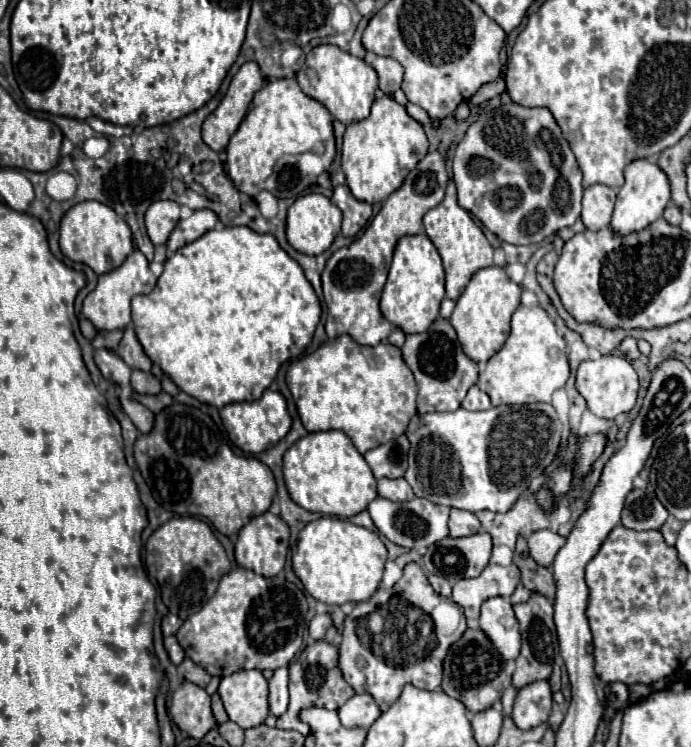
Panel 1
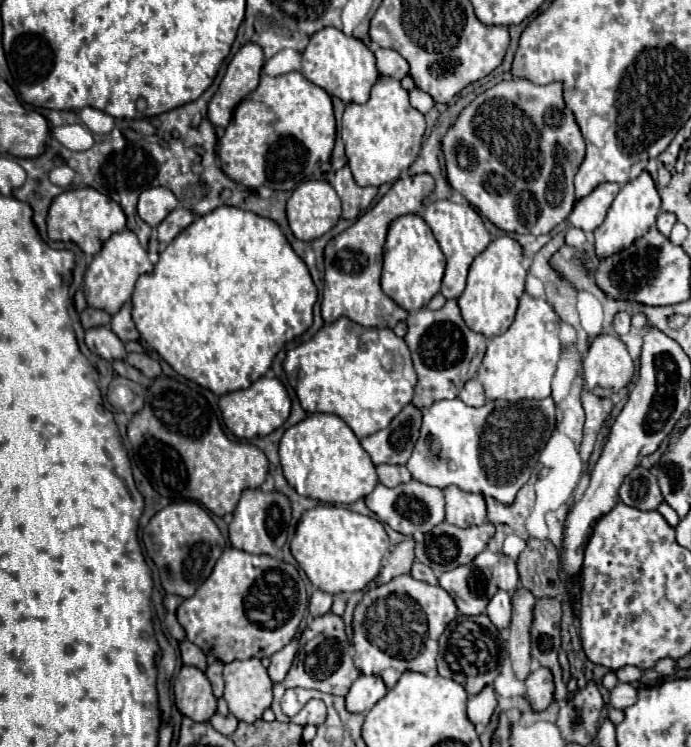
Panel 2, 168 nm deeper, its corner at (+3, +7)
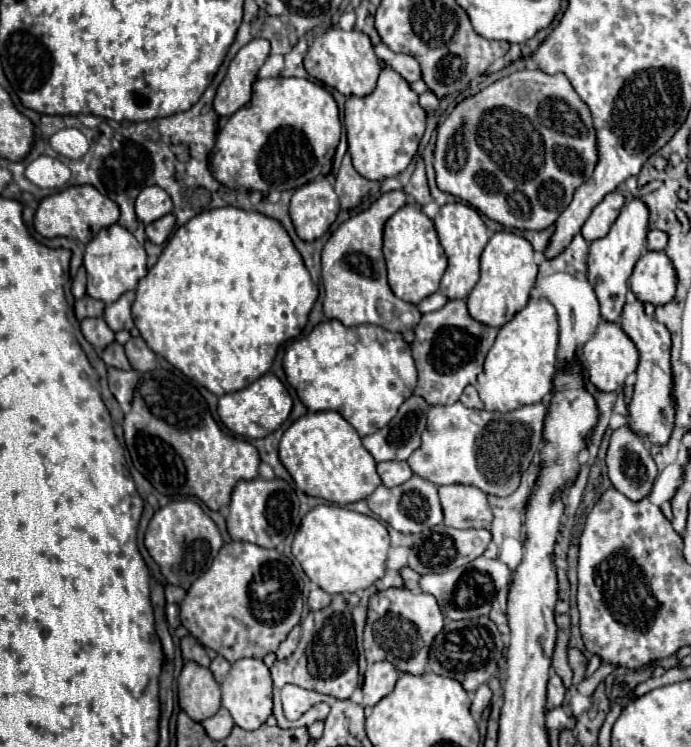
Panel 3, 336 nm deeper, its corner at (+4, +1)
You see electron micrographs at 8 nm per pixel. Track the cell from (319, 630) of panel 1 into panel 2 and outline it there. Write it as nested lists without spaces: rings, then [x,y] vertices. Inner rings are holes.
[[[317,589],[317,591],[311,595],[309,611],[311,611],[311,615],[313,615],[313,617],[321,617],[321,615],[329,613],[331,603],[333,603],[333,597],[331,597],[329,593],[325,593],[325,591],[319,591],[319,589]]]

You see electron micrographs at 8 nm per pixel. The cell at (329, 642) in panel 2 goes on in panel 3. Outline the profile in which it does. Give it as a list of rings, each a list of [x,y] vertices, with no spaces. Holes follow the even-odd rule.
[[[334,595],[332,603],[320,611],[310,611],[308,617],[302,621],[302,637],[300,647],[282,661],[274,661],[270,667],[274,679],[274,717],[278,719],[278,727],[288,729],[294,727],[280,707],[280,689],[286,683],[300,685],[304,689],[316,689],[318,693],[336,697],[336,699],[350,699],[354,689],[358,687],[360,673],[356,663],[356,637],[354,637],[354,621],[352,609],[342,595]]]

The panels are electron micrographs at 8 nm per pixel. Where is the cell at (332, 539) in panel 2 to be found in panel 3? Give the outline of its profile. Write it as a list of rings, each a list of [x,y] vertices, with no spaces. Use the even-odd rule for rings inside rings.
[[[326,503],[316,505],[302,517],[292,541],[292,555],[302,565],[304,573],[330,595],[356,593],[384,577],[388,549],[390,537],[378,519]]]

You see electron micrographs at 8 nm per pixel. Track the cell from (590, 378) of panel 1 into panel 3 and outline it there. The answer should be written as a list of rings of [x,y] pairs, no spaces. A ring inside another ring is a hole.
[[[602,321],[598,325],[594,337],[590,341],[586,341],[586,345],[582,349],[582,357],[584,357],[586,367],[588,367],[590,383],[594,383],[600,391],[620,391],[626,377],[636,371],[640,353],[636,349],[634,341],[624,333],[624,329],[620,329],[618,323]]]

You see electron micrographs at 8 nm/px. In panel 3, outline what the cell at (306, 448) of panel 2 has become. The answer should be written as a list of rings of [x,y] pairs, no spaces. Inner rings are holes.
[[[316,411],[296,419],[280,439],[280,461],[306,495],[322,497],[336,505],[368,499],[382,483],[376,473],[376,461],[364,449],[360,435],[336,411]]]

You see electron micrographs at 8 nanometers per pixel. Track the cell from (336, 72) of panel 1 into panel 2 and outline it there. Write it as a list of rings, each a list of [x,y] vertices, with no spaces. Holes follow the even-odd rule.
[[[335,27],[321,29],[311,37],[309,45],[303,51],[301,73],[305,79],[325,89],[331,97],[339,97],[345,105],[347,103],[363,105],[369,99],[373,83],[379,79],[373,53],[359,39],[347,37],[343,31]]]

